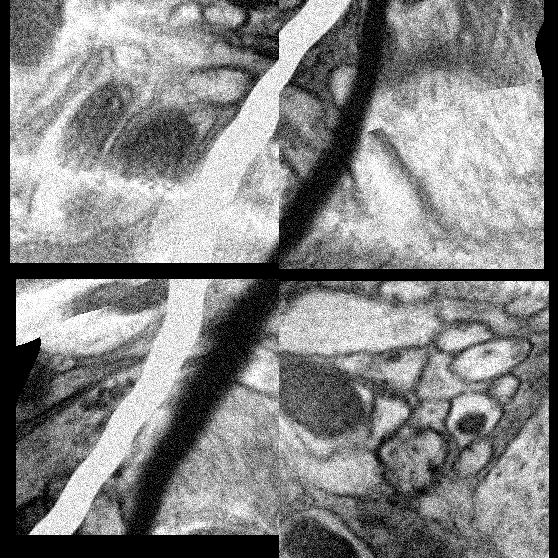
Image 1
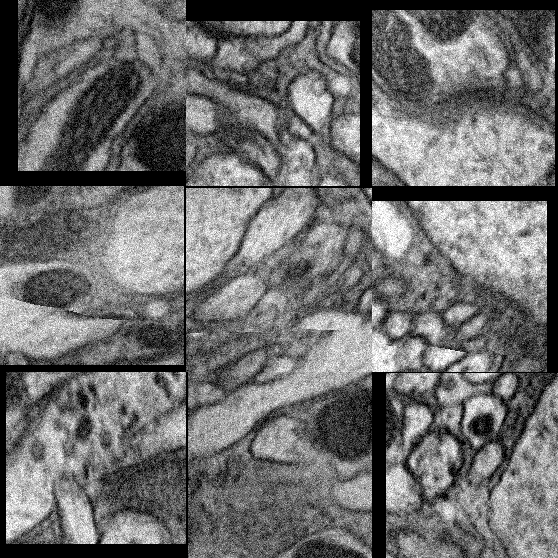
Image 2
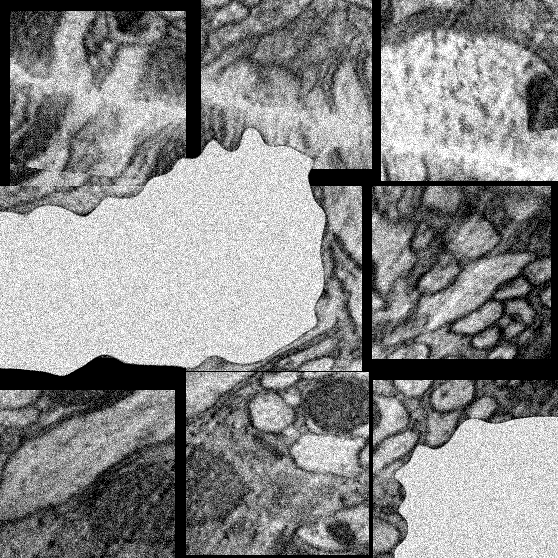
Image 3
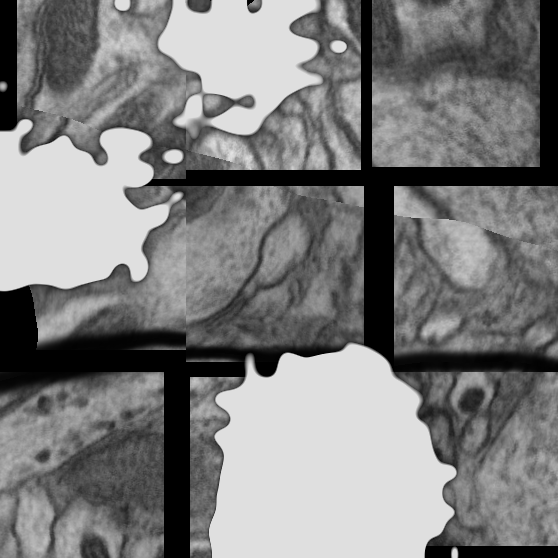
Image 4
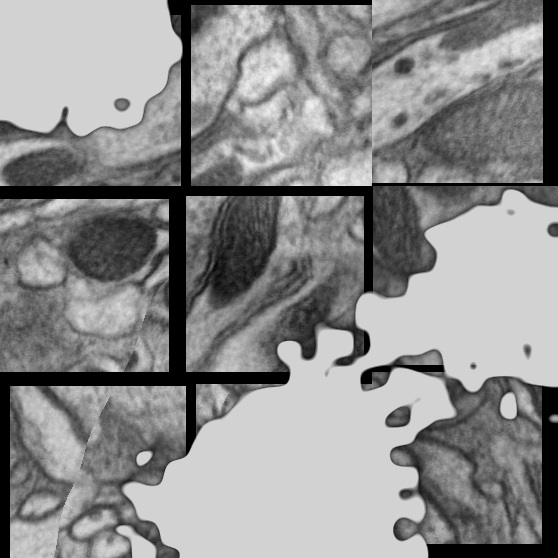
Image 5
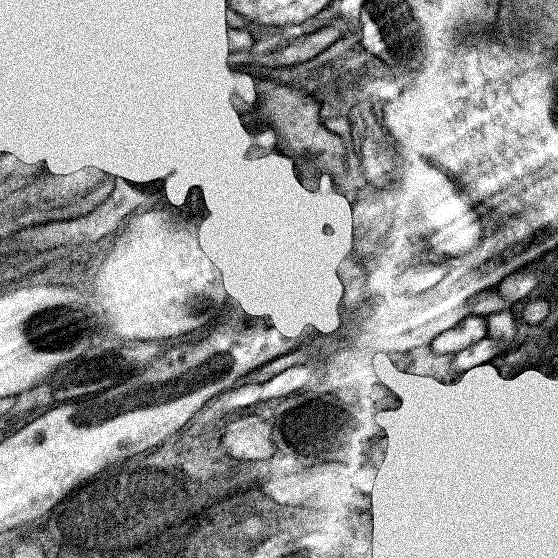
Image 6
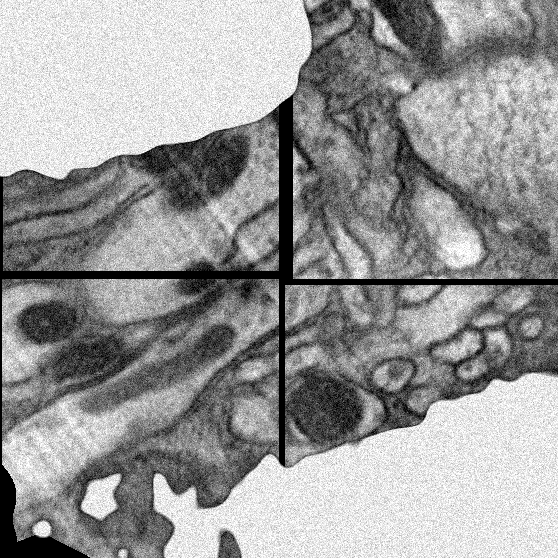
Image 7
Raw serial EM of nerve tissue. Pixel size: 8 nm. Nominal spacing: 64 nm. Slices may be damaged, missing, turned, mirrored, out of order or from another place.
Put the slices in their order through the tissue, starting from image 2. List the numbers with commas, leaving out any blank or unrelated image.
2, 1, 4, 5, 6, 7, 3

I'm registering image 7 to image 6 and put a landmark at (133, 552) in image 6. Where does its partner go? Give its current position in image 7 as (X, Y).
(150, 536)

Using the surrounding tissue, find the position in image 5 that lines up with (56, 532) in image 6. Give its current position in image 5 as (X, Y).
(423, 150)

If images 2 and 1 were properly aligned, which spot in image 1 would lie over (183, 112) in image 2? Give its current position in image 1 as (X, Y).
(167, 126)

